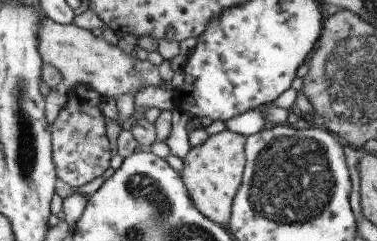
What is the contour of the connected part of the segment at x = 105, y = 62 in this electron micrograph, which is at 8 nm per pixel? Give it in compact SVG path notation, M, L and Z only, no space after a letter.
M43 17L39 23L38 31L38 52L39 56L44 60L44 63L52 65L62 79L55 86L50 88L48 92L48 127L54 125L55 118L59 109L66 102L66 96L71 86L74 84L86 84L94 91L102 94L106 99L114 98L120 94L129 94L134 91L139 85L154 86L164 89L166 92L172 91L171 83L166 85L162 82L156 66L147 60L132 59L129 55L123 55L117 46L108 45L101 37L94 37L88 30L74 26L73 24L59 24L54 20Z

